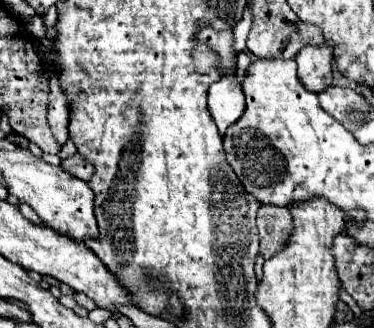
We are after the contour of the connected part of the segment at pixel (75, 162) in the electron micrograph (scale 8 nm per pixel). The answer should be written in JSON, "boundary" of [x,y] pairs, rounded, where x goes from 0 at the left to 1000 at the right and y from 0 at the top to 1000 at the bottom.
{"boundary":[[[201,466],[201,473],[184,479],[184,485],[174,485],[174,491],[163,497],[163,509],[168,509],[179,527],[211,540],[217,552],[238,552],[243,534],[249,534],[249,521],[254,521],[249,503],[233,497],[211,466]]]}

